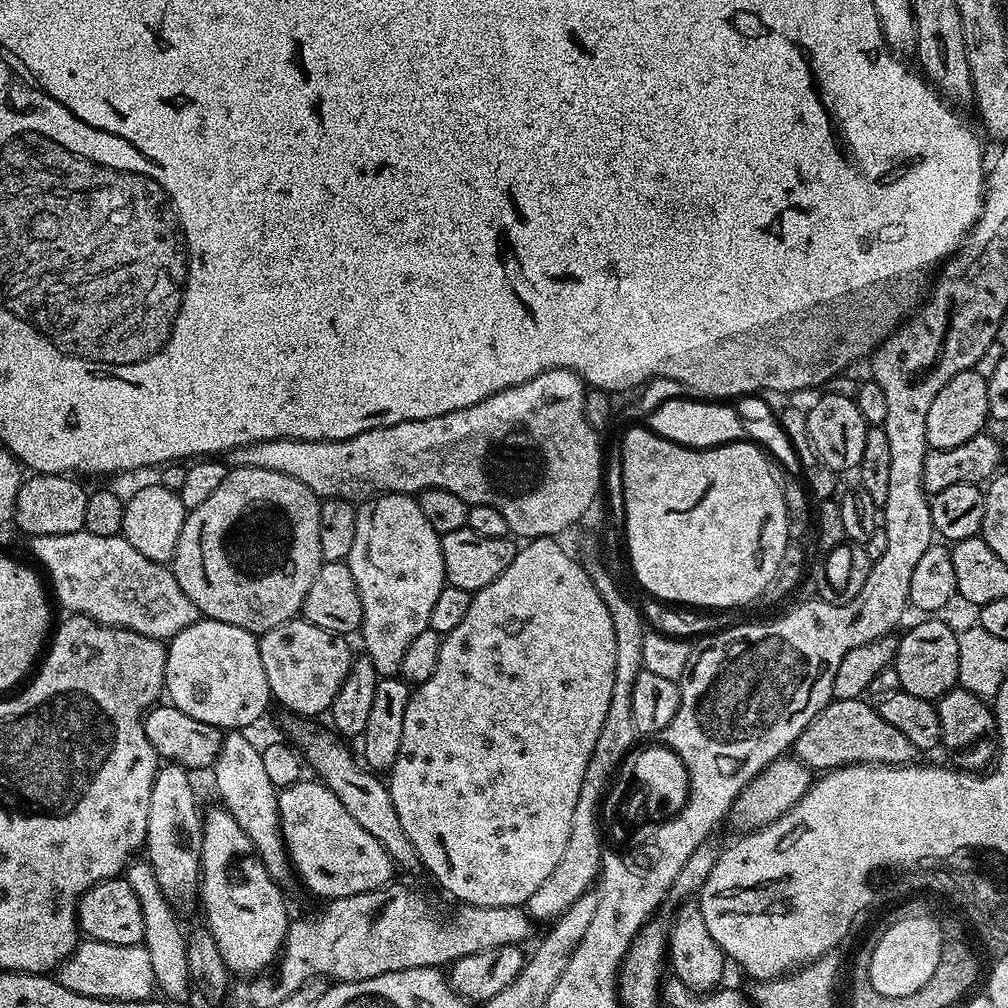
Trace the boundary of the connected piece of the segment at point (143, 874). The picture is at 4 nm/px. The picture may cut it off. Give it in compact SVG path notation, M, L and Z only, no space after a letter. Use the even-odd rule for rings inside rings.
M133 859L126 869L126 879L130 890L138 894L138 906L142 906L144 922L142 943L150 954L150 966L154 970L159 995L169 1001L184 1000L188 996L188 991L190 993L193 991L194 985L190 966L186 962L186 932L183 927L180 929L180 924L176 921L177 909L173 908L172 903L162 894L162 886L158 886L158 878L154 878L154 870L148 865L147 859Z

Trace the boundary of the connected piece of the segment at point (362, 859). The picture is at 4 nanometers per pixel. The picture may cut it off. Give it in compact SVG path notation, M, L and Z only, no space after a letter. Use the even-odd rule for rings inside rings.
M302 778L297 784L279 789L276 797L280 832L284 836L284 849L288 851L288 858L292 861L295 875L297 877L300 875L301 882L314 895L324 896L325 901L385 887L393 879L392 872L394 873L394 865L386 850L382 850L382 846L378 846L378 840L366 834L366 830L362 830L362 826L358 826L358 822L350 818L346 806L338 802L336 795L325 784L321 784L316 778L308 779Z

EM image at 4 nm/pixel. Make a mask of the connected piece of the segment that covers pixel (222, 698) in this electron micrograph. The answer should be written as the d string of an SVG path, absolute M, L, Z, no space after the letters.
M201 618L173 636L166 647L164 692L169 696L171 707L182 710L182 714L190 714L190 718L221 730L248 730L270 705L272 691L266 682L266 670L262 670L260 641L253 633L242 630L242 626Z

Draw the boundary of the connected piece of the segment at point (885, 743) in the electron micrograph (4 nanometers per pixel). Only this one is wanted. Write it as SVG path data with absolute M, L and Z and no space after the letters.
M833 699L798 734L794 745L795 759L809 770L844 768L848 764L894 764L903 766L917 759L918 750L890 722L880 717L879 711L867 704L867 699Z

